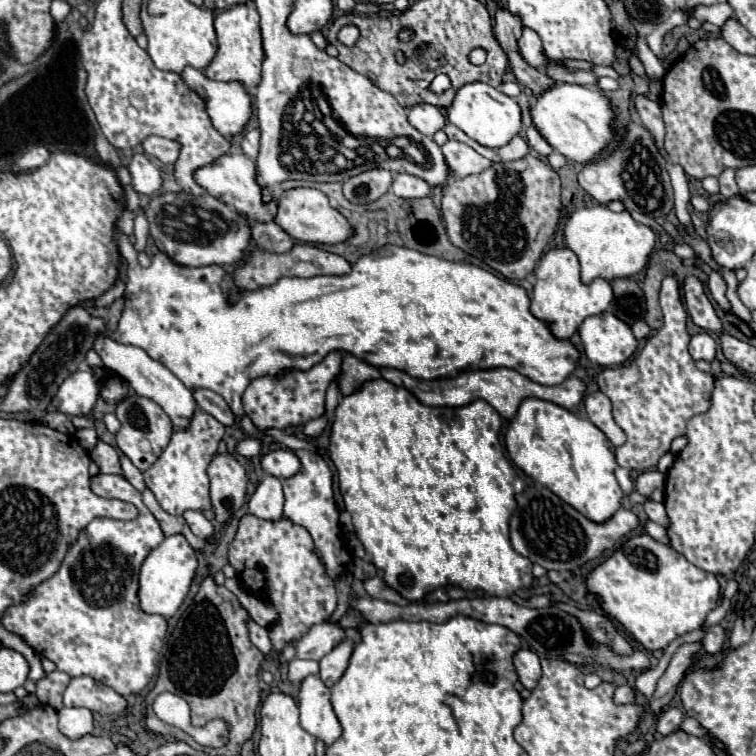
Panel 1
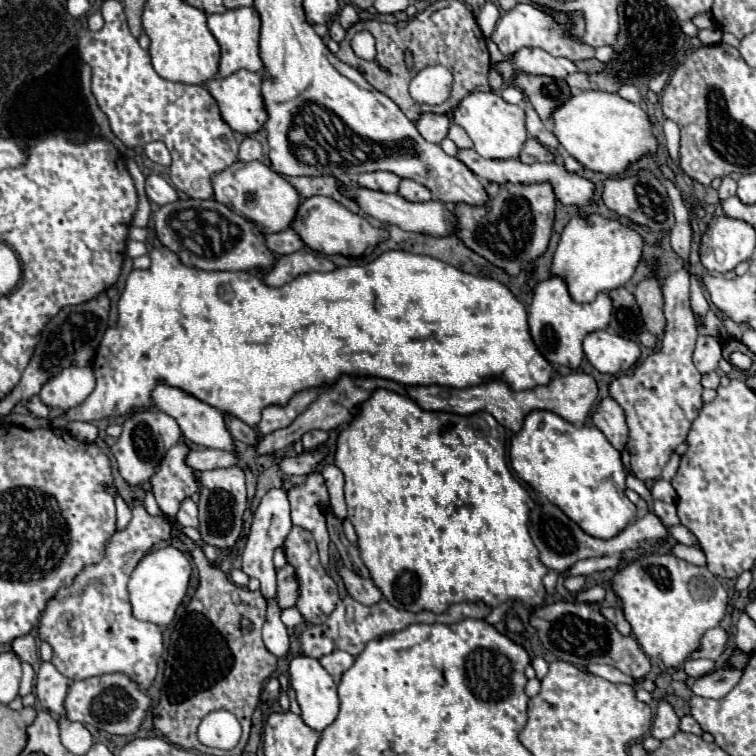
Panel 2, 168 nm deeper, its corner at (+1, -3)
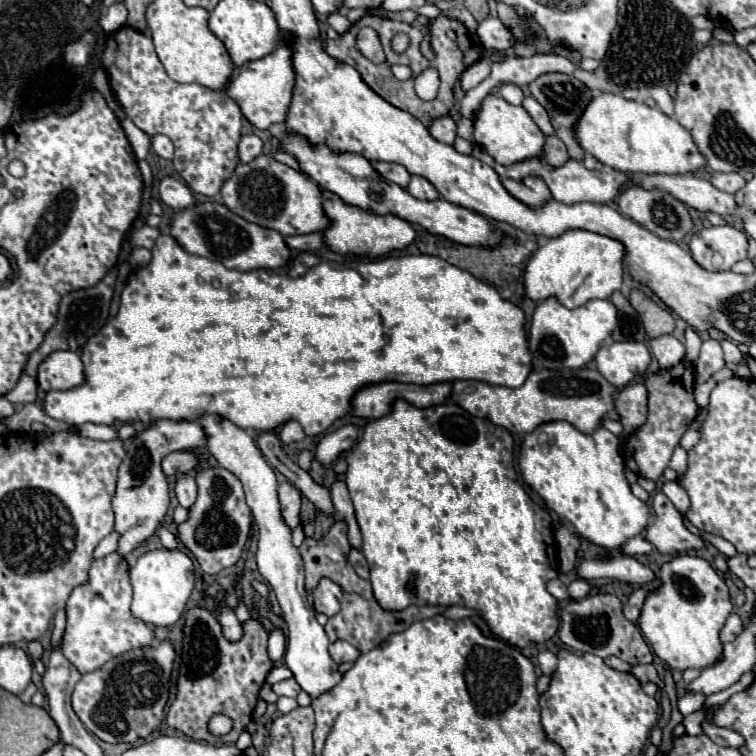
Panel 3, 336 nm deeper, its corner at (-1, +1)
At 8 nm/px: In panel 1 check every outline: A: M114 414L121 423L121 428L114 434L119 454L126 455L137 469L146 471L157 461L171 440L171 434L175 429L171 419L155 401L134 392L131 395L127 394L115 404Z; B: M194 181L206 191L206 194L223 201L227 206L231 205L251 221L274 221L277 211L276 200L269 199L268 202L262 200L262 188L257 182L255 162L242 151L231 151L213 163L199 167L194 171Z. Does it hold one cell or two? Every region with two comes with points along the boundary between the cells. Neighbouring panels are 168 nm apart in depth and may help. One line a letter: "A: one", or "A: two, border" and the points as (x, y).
A: one
B: one

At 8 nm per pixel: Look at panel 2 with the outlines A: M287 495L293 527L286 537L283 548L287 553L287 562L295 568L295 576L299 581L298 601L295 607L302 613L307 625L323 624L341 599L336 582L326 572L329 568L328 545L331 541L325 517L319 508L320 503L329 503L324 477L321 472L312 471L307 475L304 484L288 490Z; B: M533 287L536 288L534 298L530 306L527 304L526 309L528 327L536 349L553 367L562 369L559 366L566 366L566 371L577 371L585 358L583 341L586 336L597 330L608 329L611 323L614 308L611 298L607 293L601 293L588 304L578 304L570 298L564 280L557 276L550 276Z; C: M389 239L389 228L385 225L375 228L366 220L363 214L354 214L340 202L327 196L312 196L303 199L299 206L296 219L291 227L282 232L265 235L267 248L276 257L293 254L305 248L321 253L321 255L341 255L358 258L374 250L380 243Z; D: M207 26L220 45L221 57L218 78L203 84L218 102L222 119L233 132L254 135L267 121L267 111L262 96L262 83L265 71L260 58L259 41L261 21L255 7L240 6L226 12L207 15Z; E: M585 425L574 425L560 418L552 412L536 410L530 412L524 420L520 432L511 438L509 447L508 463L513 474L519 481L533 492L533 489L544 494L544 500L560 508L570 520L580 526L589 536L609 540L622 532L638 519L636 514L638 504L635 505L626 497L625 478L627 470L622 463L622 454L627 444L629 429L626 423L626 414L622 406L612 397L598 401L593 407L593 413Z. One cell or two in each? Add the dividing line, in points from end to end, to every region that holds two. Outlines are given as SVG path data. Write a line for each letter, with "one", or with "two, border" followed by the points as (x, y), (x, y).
A: two, border (293, 525), (300, 525), (310, 533), (315, 541), (319, 560), (326, 569)
B: one
C: two, border (291, 226), (299, 237), (306, 247)
D: two, border (261, 74), (257, 71), (241, 68), (218, 78)
E: two, border (589, 423), (595, 425), (620, 453)

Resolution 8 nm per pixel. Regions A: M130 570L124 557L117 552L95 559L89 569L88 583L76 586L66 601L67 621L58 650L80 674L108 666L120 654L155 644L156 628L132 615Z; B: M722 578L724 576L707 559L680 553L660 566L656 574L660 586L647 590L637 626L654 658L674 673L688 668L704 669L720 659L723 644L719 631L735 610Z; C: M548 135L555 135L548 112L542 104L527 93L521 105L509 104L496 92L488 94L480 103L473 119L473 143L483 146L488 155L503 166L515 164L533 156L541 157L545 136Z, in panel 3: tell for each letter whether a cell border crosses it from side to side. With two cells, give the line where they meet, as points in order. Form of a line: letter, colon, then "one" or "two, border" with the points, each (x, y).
A: one
B: one
C: two, border (521, 104), (535, 125), (545, 135)

